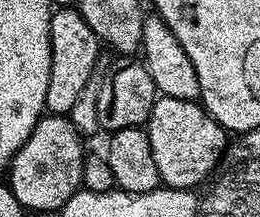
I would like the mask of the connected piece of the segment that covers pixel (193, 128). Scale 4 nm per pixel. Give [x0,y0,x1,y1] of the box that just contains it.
[146,95,230,189]

